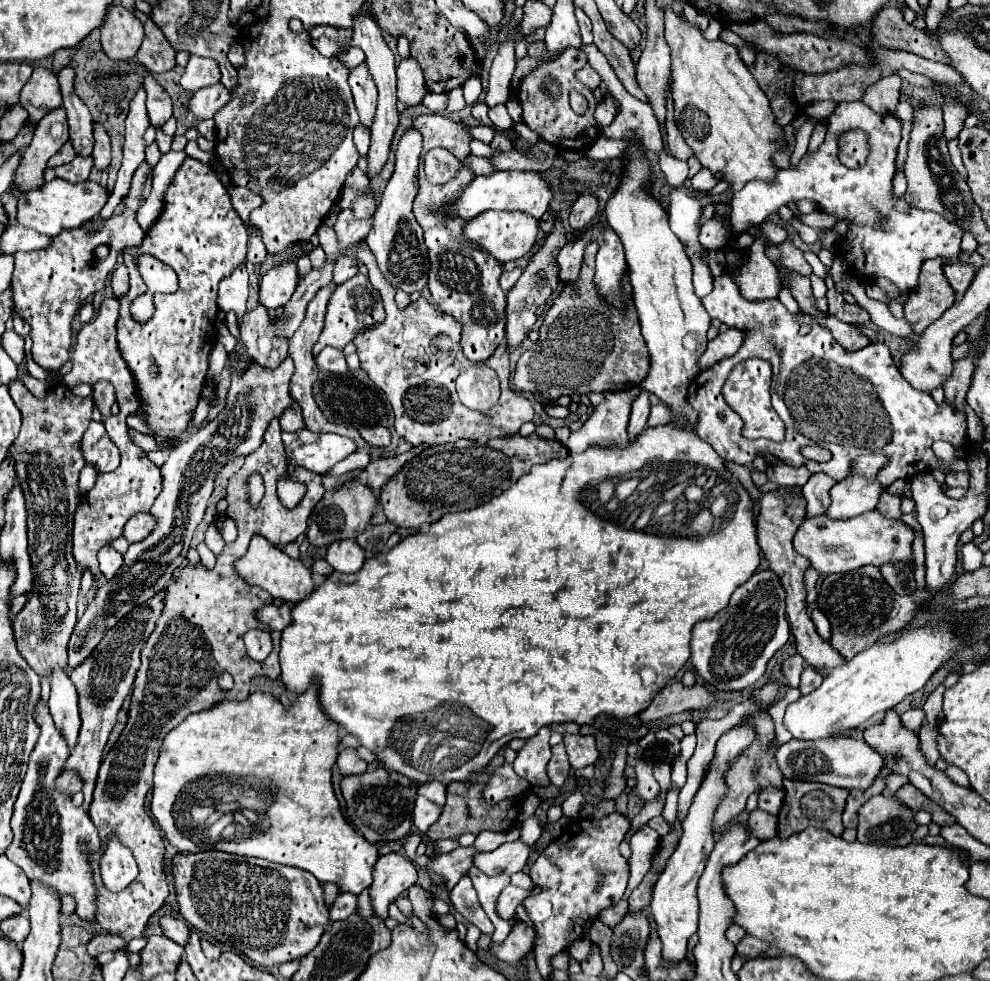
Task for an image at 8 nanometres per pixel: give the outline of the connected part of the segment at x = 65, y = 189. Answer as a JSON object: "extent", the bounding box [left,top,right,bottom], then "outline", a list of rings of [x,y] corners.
{"extent":[18,178,110,236],"outline":[[[54,178],[52,182],[44,184],[40,190],[26,192],[18,198],[18,222],[34,228],[46,236],[58,236],[58,232],[62,228],[78,228],[84,222],[98,216],[98,212],[106,204],[108,196],[110,196],[110,192],[92,180],[72,184],[62,178]]]}

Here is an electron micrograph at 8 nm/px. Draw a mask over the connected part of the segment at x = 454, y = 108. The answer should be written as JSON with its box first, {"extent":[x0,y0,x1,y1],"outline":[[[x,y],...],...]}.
{"extent":[446,88,466,112],"outline":[[[456,88],[456,90],[450,90],[448,92],[448,104],[446,104],[446,112],[458,112],[466,106],[464,102],[464,96],[462,96],[462,88]]]}

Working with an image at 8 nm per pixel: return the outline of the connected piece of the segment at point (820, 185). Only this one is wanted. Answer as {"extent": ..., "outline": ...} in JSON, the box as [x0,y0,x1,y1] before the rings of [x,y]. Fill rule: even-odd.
{"extent":[730,102,962,292],"outline":[[[842,102],[828,120],[826,138],[816,152],[806,152],[798,166],[778,170],[774,180],[750,180],[746,188],[734,194],[730,216],[738,222],[738,232],[746,232],[746,228],[764,222],[768,214],[778,212],[786,202],[810,200],[822,212],[836,216],[838,222],[848,220],[848,232],[838,244],[838,254],[856,278],[862,282],[886,278],[900,292],[910,292],[918,286],[918,272],[926,258],[940,256],[948,264],[960,256],[962,230],[942,216],[912,208],[904,198],[894,196],[892,176],[900,144],[900,122],[892,114],[878,114],[862,102]],[[848,130],[862,130],[868,136],[870,154],[858,170],[848,170],[836,156],[838,138]]]}

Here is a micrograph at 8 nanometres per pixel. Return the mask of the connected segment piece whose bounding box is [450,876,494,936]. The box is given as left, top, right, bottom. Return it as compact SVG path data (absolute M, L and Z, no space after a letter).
M462 876L462 880L452 888L450 900L452 900L452 906L454 906L468 922L472 922L474 926L478 926L482 934L492 936L494 926L492 926L490 918L484 914L480 902L478 902L478 896L476 896L476 890L474 890L474 886L472 886L472 880L470 880L468 876Z

